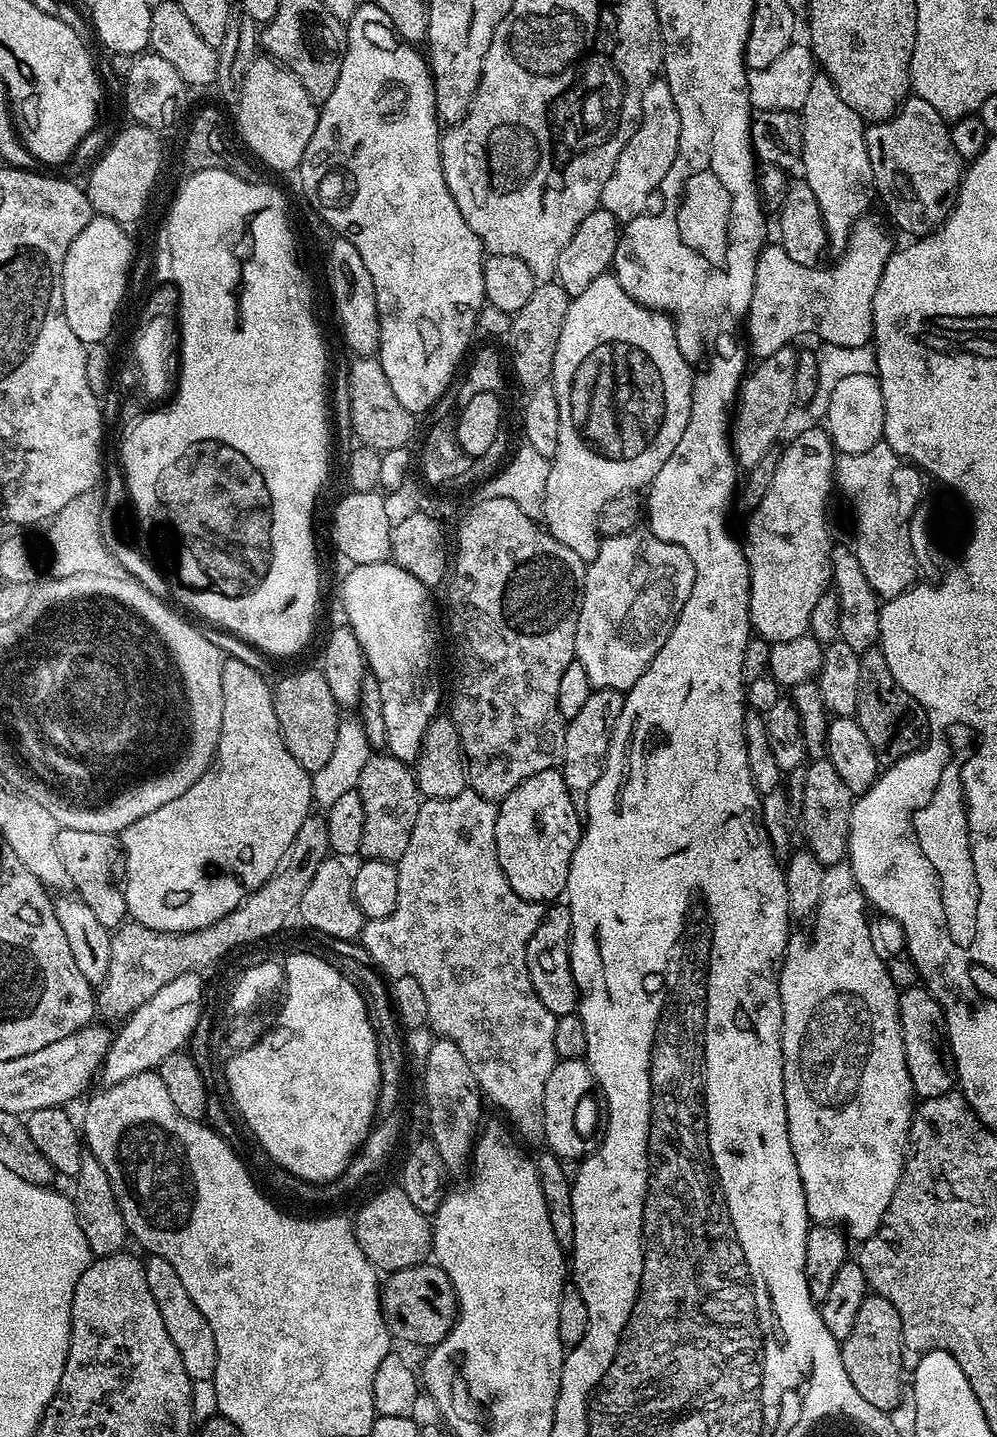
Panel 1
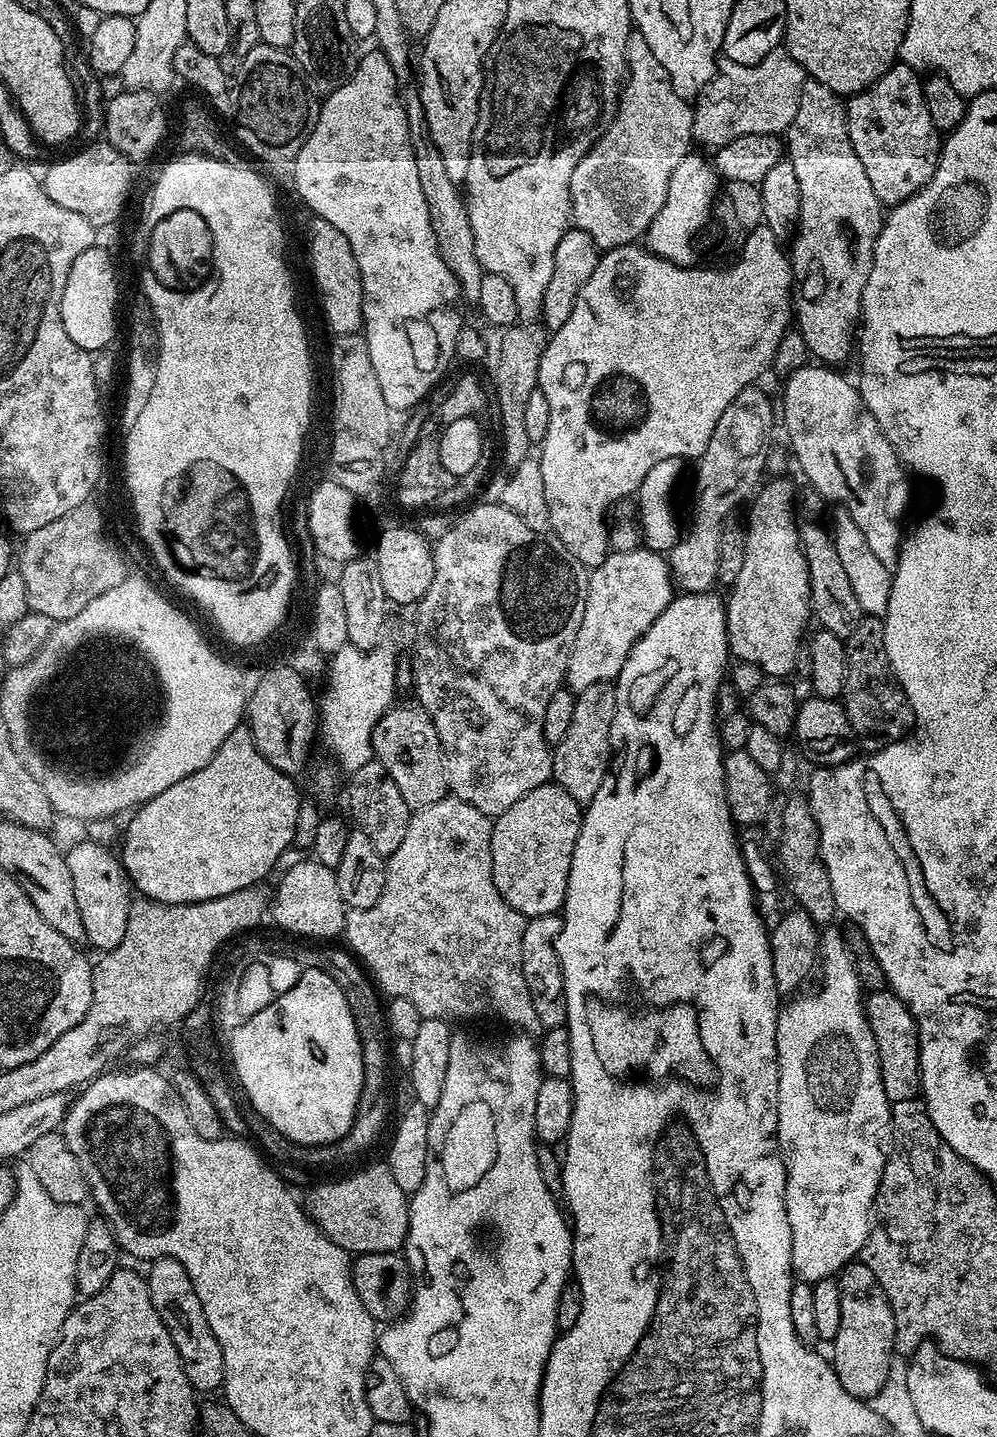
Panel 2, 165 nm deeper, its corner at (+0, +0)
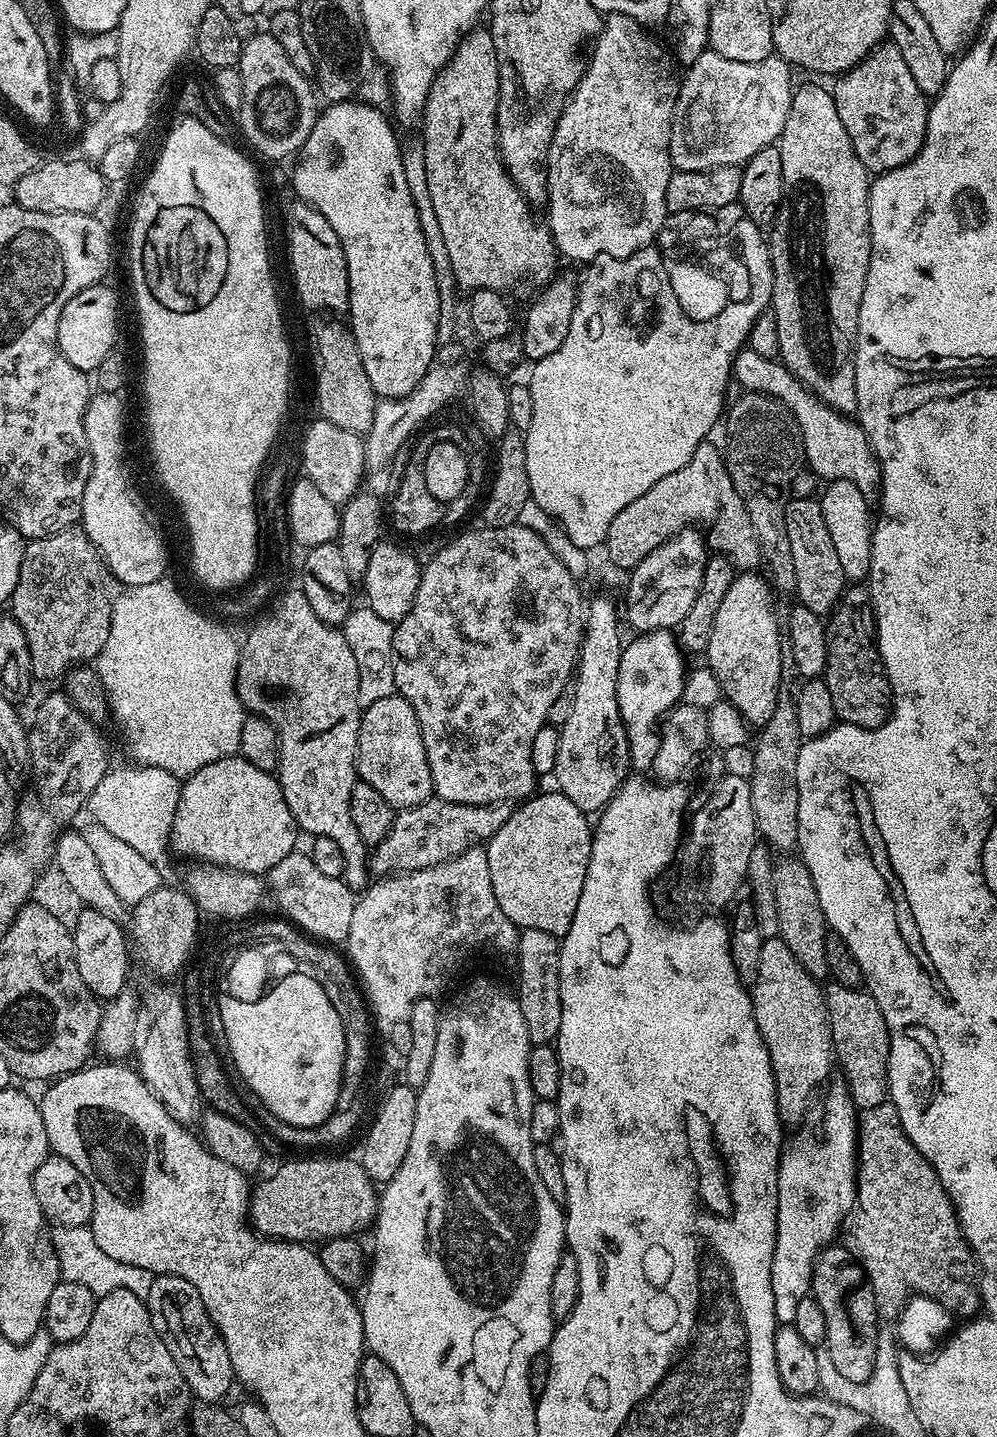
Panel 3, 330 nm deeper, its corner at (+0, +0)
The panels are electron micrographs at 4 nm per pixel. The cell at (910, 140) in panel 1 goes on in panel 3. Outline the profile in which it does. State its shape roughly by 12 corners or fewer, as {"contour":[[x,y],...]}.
{"contour":[[891,42],[830,91],[870,174],[910,162],[929,97]]}

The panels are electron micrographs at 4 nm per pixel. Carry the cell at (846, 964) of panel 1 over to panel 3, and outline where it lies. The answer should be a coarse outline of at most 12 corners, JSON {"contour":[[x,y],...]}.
{"contour":[[822,1096],[824,1144],[780,1153],[777,1325],[856,1205],[858,1109]]}

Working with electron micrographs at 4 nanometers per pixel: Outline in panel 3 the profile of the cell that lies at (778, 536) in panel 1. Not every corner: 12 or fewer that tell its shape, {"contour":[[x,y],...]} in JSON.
{"contour":[[741,571],[706,664],[723,699],[763,726],[778,698],[773,589]]}

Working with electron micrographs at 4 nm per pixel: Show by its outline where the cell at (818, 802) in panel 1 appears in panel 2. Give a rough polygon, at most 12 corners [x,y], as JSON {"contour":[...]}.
{"contour":[[789,795],[780,864],[799,911],[837,919],[807,795]]}

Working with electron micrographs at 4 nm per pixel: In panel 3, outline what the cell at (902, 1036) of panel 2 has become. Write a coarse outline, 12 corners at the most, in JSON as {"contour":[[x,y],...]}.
{"contour":[[832,982],[834,1060],[857,1109],[885,1103],[890,1034],[866,990]]}

